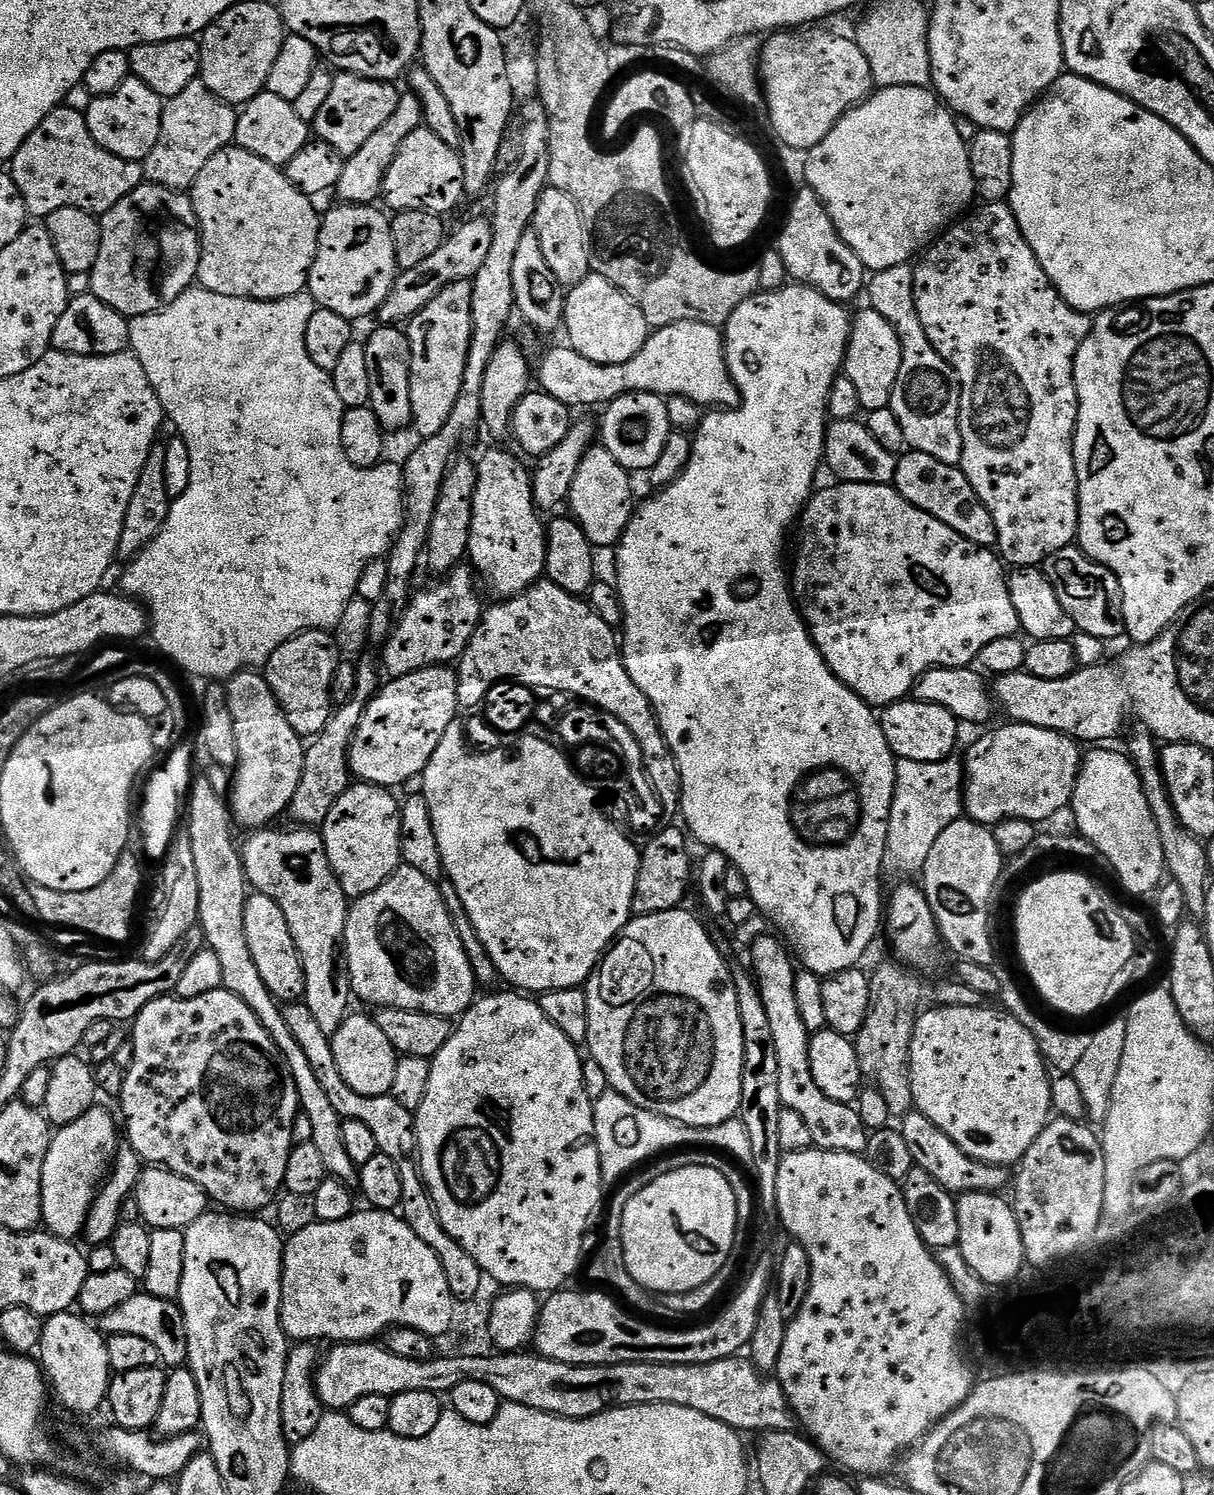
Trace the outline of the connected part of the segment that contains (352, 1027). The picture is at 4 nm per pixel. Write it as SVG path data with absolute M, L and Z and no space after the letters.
M350 1014L330 1039L334 1062L338 1062L338 1074L342 1074L350 1090L363 1096L387 1096L391 1093L398 1053L394 1046L390 1046L390 1038L378 1030L371 1015Z

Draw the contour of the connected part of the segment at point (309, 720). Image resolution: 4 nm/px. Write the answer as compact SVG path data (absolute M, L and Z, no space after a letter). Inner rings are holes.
M324 630L301 632L292 640L278 646L278 650L274 650L266 665L266 679L272 687L276 701L283 708L290 726L294 726L301 738L319 736L334 711L332 683L342 656L336 649L337 641L332 641L328 636L331 635Z

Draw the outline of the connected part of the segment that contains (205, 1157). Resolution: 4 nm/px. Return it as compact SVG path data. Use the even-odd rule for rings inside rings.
M219 988L214 990L210 994L202 994L202 998L186 998L183 1000L181 996L175 994L170 996L163 996L157 1000L151 1000L149 1004L139 1014L136 1015L136 1019L131 1021L130 1024L130 1043L132 1046L132 1065L124 1073L124 1085L122 1086L122 1092L118 1097L118 1103L120 1108L124 1111L124 1122L122 1118L122 1128L126 1133L128 1131L127 1143L133 1148L133 1150L140 1155L141 1161L148 1166L163 1166L169 1168L171 1172L177 1172L182 1174L186 1178L190 1178L190 1182L198 1182L198 1186L202 1186L202 1190L208 1193L209 1201L215 1202L216 1200L221 1209L231 1210L236 1214L256 1214L259 1213L259 1208L264 1208L268 1203L277 1199L278 1193L284 1188L284 1179L286 1178L286 1166L287 1160L290 1158L294 1147L294 1139L292 1140L292 1131L296 1128L296 1115L301 1115L302 1109L300 1106L300 1098L298 1096L298 1086L294 1082L294 1078L291 1074L285 1075L284 1080L280 1077L280 1068L282 1072L282 1057L279 1050L276 1049L276 1043L270 1038L270 1034L266 1030L266 1026L262 1026L262 1022L258 1020L254 1014L254 1010L250 1010L250 1006L246 1006L246 1002L242 1002L242 998L238 998L233 992L228 992L225 988Z

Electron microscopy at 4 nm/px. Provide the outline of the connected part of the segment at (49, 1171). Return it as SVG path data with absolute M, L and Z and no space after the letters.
M93 1105L81 1118L61 1125L49 1139L42 1170L42 1222L53 1236L72 1240L81 1235L93 1199L115 1163L120 1130L117 1119L101 1106Z

